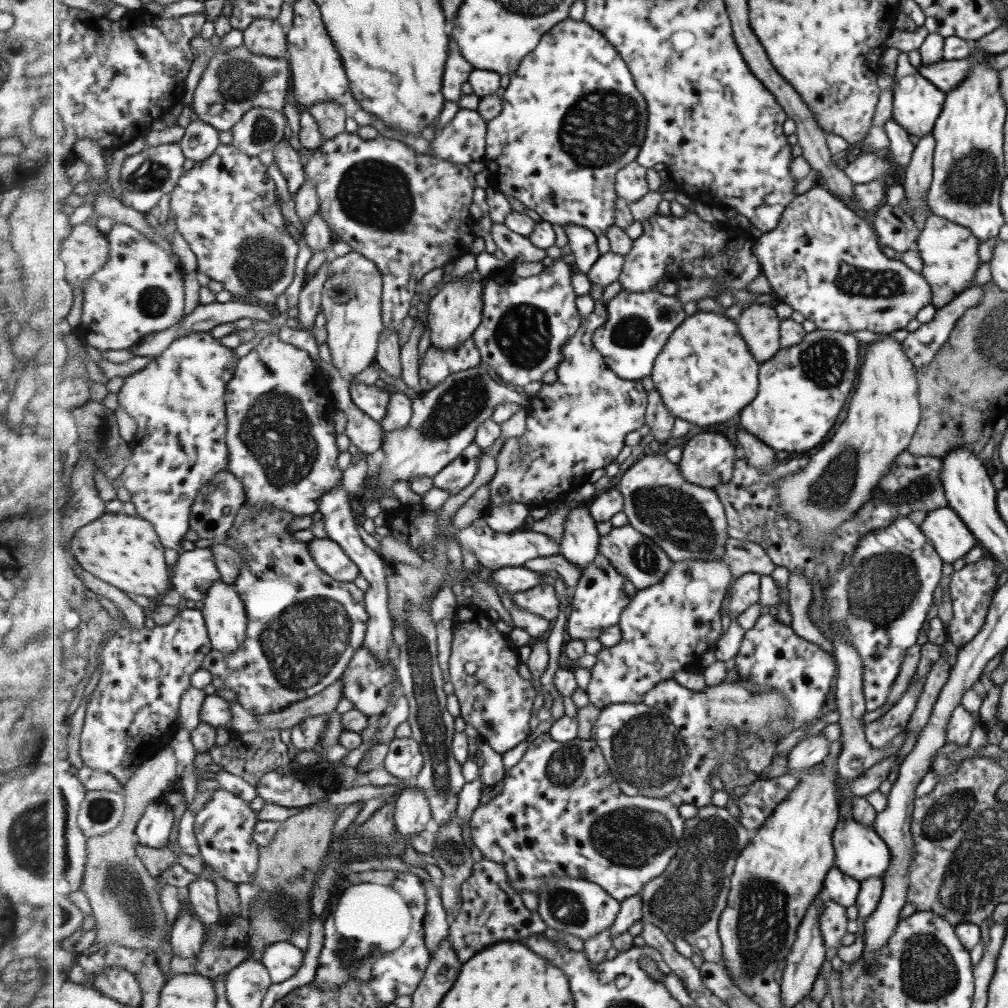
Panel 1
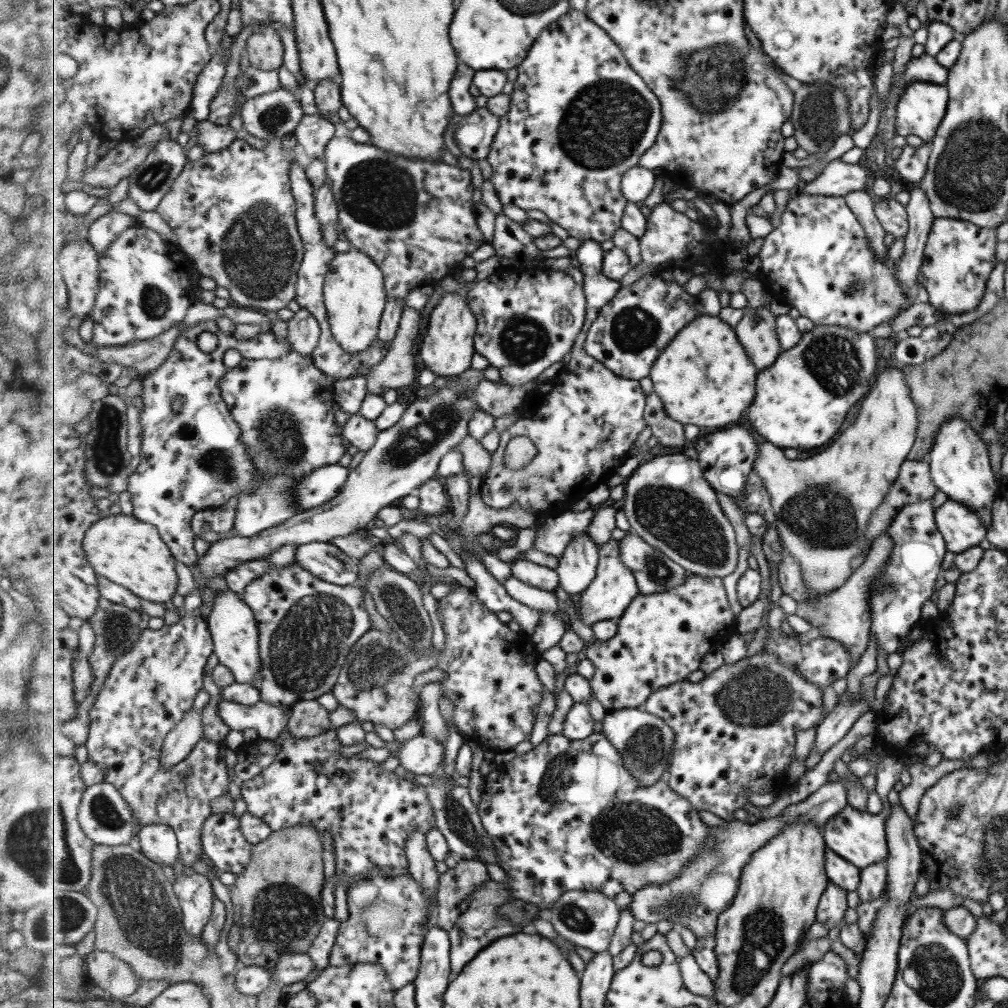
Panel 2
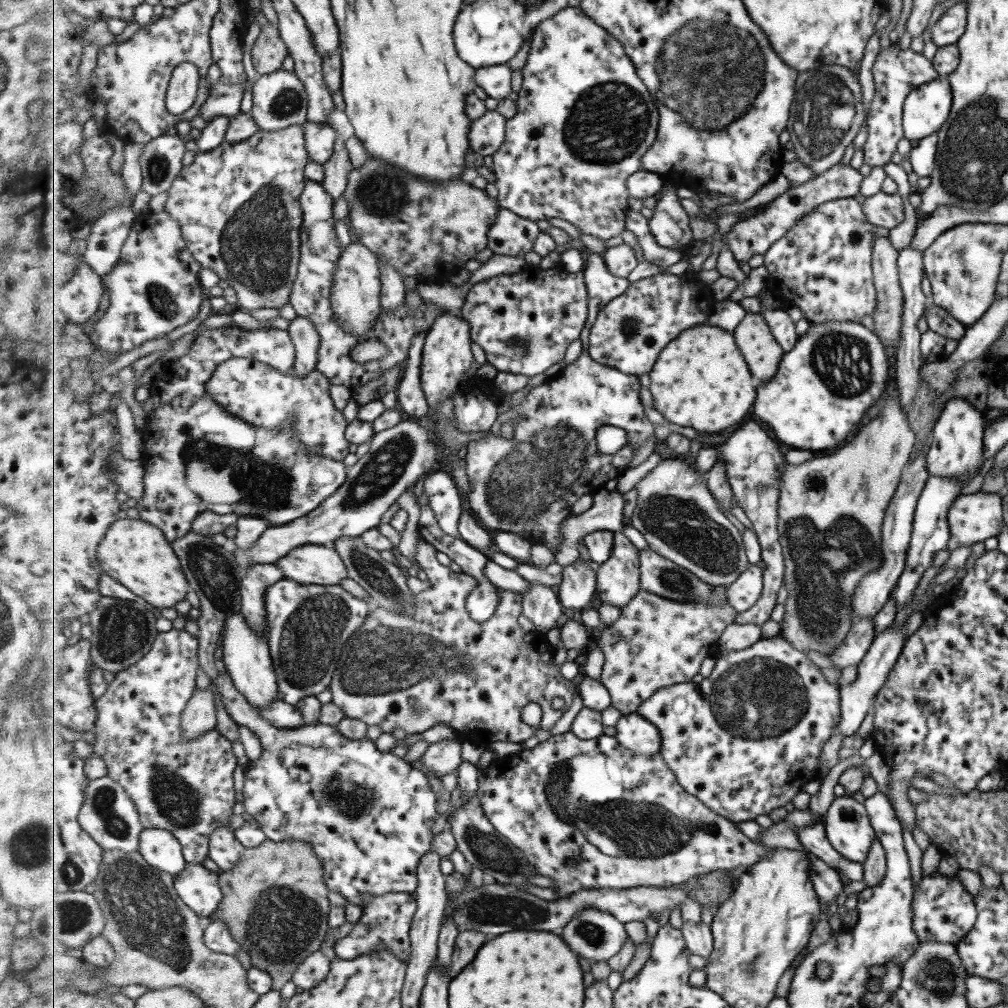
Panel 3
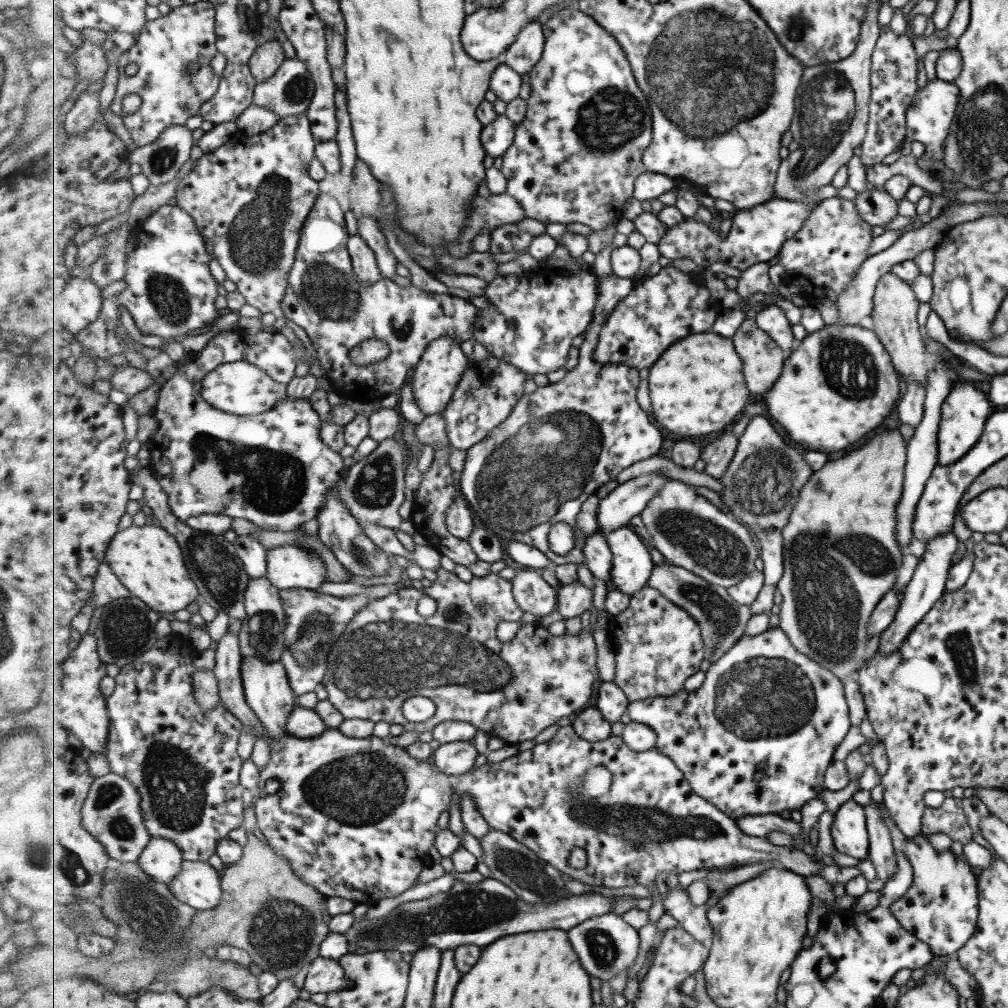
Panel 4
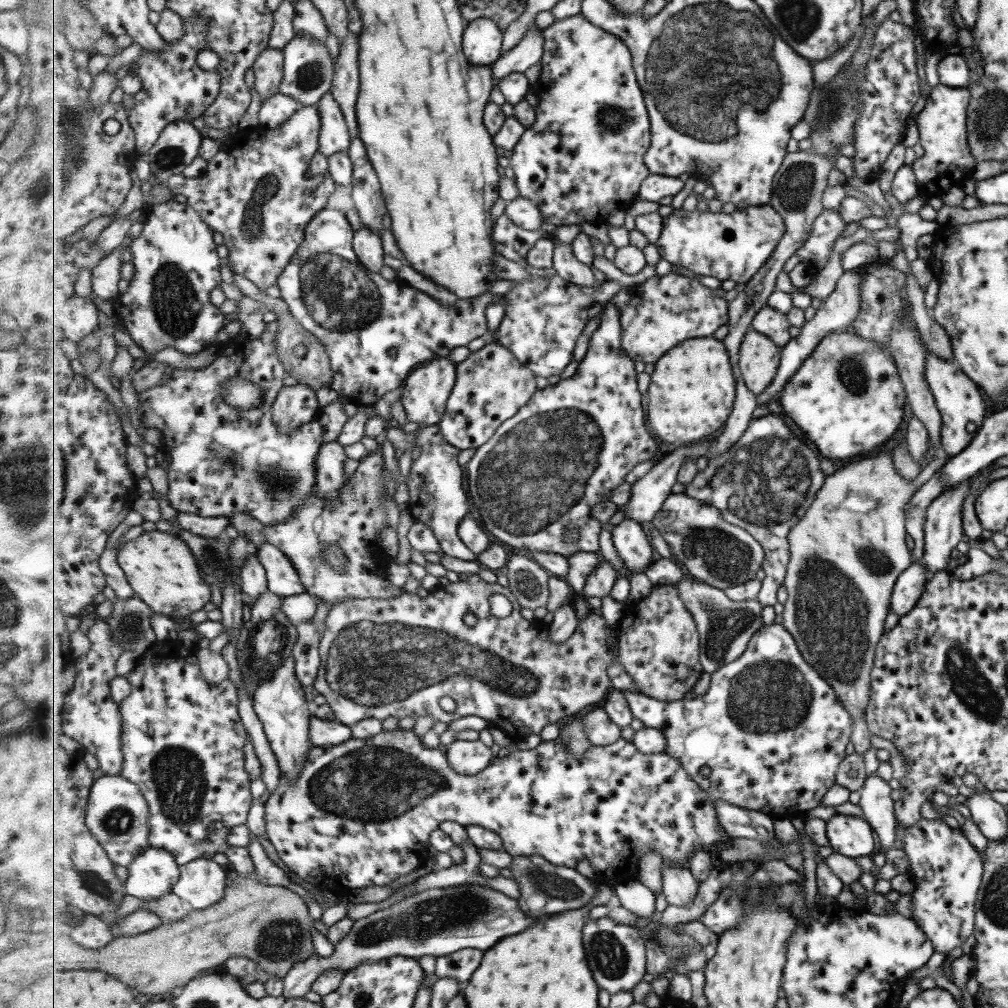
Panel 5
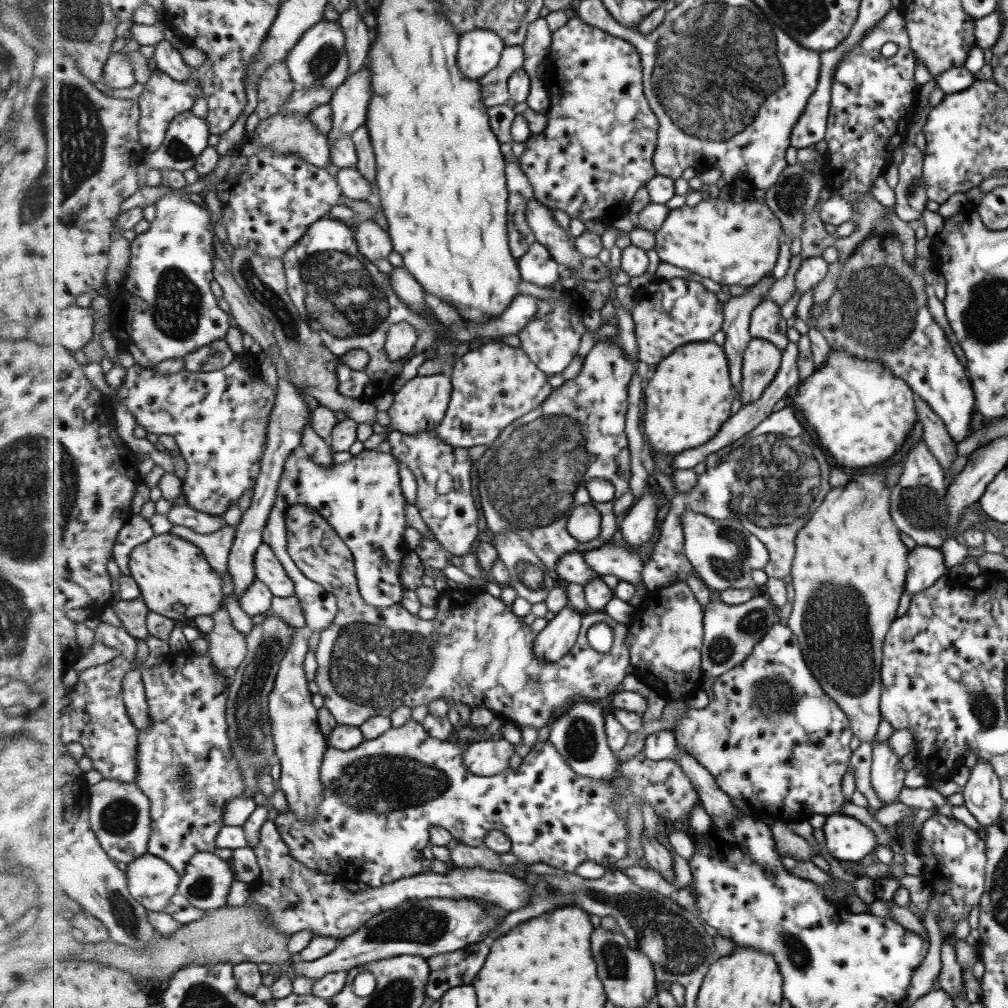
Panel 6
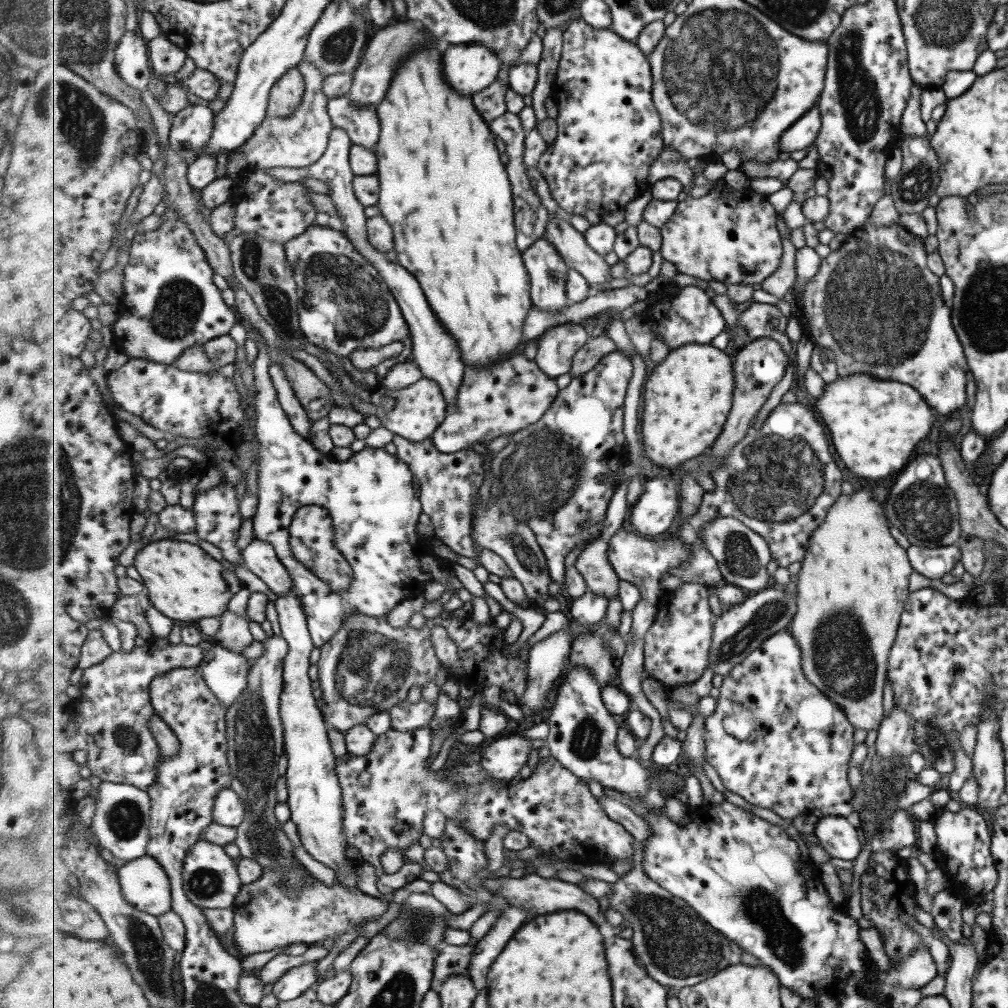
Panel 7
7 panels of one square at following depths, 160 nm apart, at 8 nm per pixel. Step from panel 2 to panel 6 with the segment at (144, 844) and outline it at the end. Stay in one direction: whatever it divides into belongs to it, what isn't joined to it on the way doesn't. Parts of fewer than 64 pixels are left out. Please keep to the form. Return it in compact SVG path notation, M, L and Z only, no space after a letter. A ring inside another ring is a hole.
M147 852L141 858L134 860L133 862L127 865L126 870L128 876L128 888L130 893L137 899L139 902L143 903L148 910L154 910L161 912L171 896L178 894L178 888L182 882L182 876L160 856L155 856L150 852Z

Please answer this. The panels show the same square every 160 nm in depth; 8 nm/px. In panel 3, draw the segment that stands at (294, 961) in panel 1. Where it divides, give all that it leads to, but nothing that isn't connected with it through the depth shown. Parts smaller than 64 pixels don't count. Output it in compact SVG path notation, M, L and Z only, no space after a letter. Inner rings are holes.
M321 951L310 954L292 975L292 982L305 991L311 990L328 978L332 959Z

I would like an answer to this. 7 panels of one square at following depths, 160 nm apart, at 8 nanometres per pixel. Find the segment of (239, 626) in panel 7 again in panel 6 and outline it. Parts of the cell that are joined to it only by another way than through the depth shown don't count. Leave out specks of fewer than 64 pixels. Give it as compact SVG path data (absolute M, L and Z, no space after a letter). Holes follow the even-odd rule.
M225 609L215 612L215 626L208 633L207 655L217 669L235 671L247 656L246 635L233 628L231 616Z

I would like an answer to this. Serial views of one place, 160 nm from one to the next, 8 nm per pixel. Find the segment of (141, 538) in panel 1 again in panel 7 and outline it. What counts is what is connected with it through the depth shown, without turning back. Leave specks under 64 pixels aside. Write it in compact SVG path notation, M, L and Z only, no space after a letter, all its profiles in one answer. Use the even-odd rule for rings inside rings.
M159 540L144 546L133 565L149 588L151 602L157 610L173 620L201 620L227 612L231 598L243 589L241 580L231 570L225 570L221 562L211 558L201 546L181 540Z

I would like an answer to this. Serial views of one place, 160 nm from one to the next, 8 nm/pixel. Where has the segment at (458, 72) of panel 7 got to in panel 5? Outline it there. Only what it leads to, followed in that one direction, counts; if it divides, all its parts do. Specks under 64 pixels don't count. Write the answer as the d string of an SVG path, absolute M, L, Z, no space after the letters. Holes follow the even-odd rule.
M492 18L470 21L462 45L467 60L475 66L492 66L503 55L504 30Z

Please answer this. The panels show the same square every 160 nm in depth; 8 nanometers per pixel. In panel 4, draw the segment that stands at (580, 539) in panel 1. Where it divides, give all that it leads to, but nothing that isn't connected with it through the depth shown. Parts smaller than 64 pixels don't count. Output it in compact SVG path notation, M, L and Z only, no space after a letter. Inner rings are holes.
M581 579L573 584L563 585L558 589L558 607L563 620L581 616L587 610L593 611L594 592L589 590Z

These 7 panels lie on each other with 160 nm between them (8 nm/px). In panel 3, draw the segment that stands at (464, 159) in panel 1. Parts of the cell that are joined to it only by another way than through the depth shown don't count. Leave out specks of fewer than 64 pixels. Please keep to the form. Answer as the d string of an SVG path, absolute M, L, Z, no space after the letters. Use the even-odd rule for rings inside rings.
M489 110L470 126L470 145L477 155L493 156L506 142L508 119L497 110Z

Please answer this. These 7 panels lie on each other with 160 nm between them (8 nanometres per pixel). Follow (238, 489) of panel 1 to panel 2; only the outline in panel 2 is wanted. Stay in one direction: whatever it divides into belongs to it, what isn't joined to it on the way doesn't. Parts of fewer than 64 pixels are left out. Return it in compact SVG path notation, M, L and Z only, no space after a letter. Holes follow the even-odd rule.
M232 496L227 504L218 507L199 510L195 513L192 528L195 535L214 531L217 533L229 533L235 531L240 498Z

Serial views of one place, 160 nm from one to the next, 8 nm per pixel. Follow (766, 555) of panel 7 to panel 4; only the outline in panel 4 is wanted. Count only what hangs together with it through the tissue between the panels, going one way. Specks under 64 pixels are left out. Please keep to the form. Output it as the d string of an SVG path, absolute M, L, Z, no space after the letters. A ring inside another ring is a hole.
M669 479L640 516L651 536L652 546L665 556L667 562L685 568L713 585L729 589L756 570L755 560L762 550L757 550L749 530L735 522L731 515L721 512L705 496L697 494L693 485Z

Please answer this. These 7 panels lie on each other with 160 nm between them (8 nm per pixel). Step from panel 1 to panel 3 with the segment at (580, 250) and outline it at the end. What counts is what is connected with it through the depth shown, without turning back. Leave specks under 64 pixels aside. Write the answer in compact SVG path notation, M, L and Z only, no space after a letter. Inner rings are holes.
M588 251L588 259L584 266L584 276L588 292L590 293L590 314L586 328L583 329L581 342L581 355L557 377L547 380L545 384L530 389L529 393L519 405L509 408L508 411L498 416L497 422L491 427L486 438L480 441L471 441L465 448L463 457L466 461L466 471L471 481L472 491L467 494L469 505L476 512L483 527L494 533L499 531L515 532L529 540L532 544L545 544L551 548L551 552L557 556L559 546L563 542L561 525L571 515L571 506L585 494L593 496L603 489L603 484L609 480L615 480L629 468L636 452L649 438L654 437L656 424L647 416L646 408L642 403L642 388L638 375L621 372L619 369L607 367L596 361L590 355L589 339L591 329L598 320L598 314L602 308L614 298L621 296L632 283L628 278L615 276L607 266L606 260L599 253ZM514 420L512 439L505 438L501 434L501 428L505 422ZM602 426L616 426L626 430L629 435L630 444L624 446L615 455L605 455L599 452L597 442L598 430ZM553 502L563 502L565 510L561 508L557 514L559 518L555 522L557 534L552 536L539 524L539 515L549 508Z

